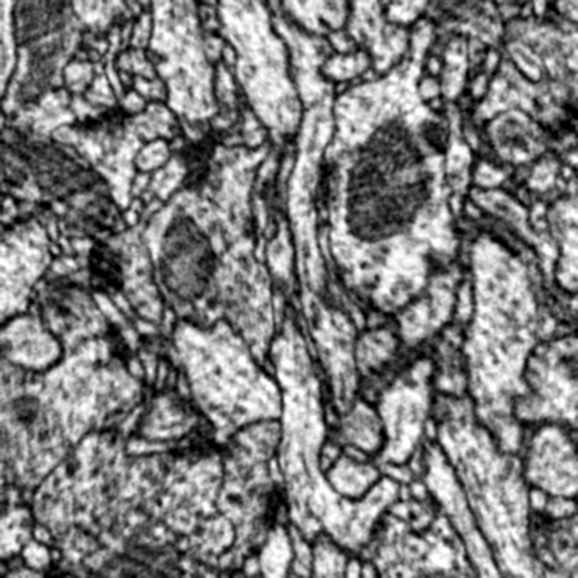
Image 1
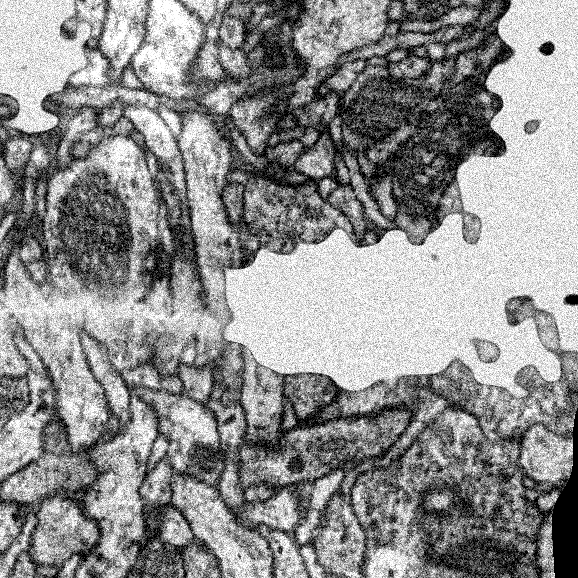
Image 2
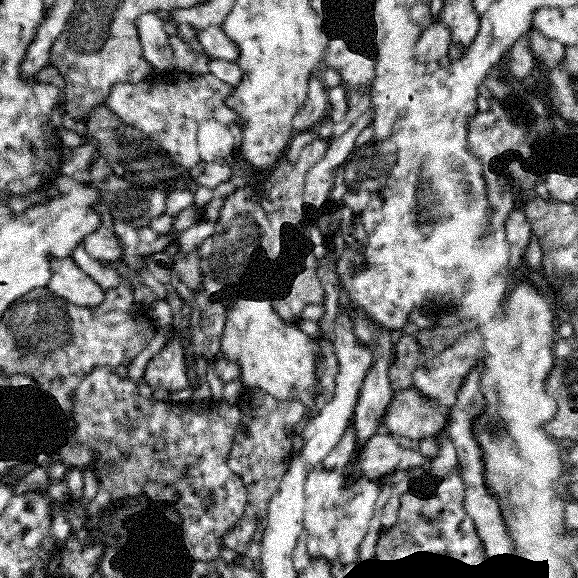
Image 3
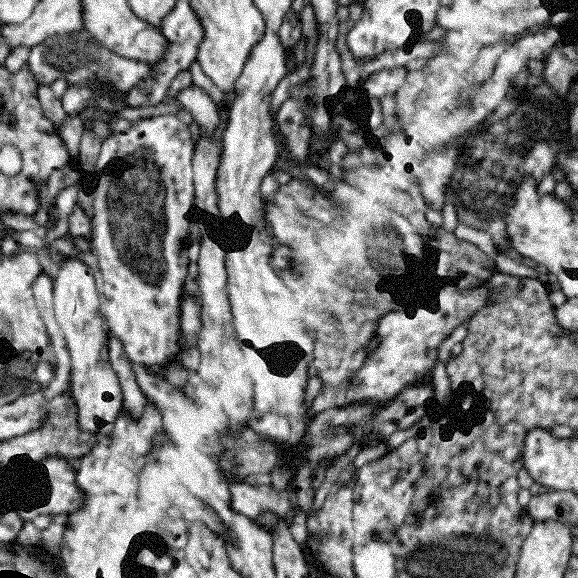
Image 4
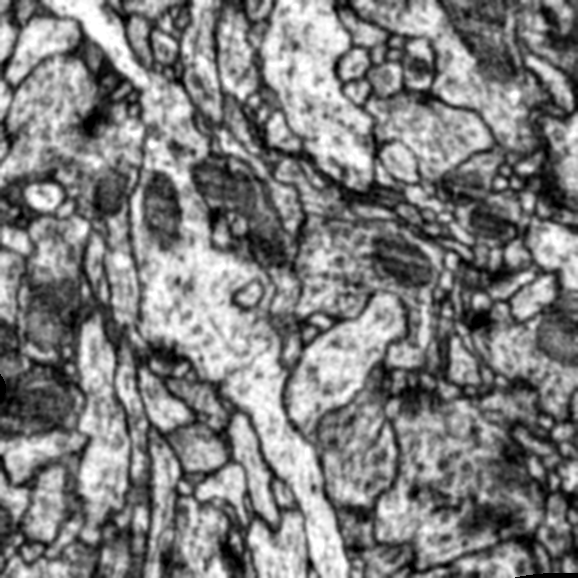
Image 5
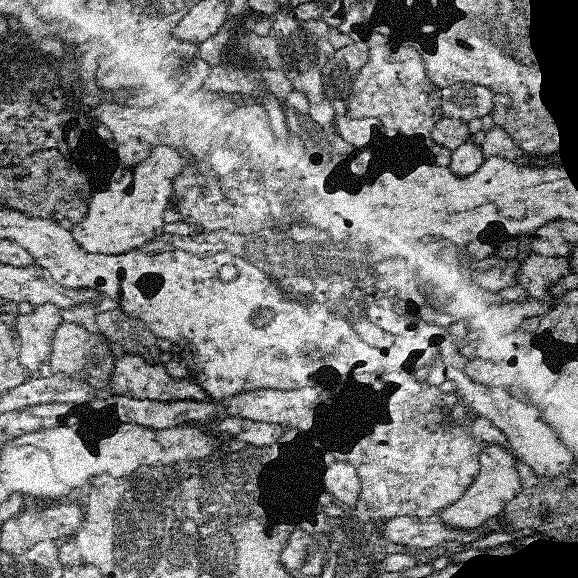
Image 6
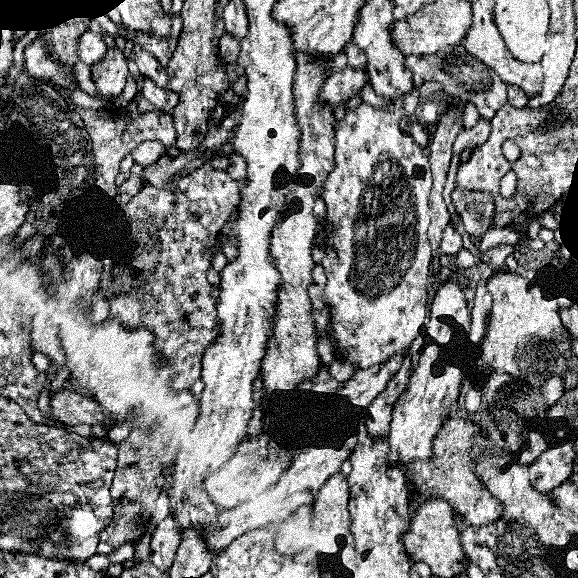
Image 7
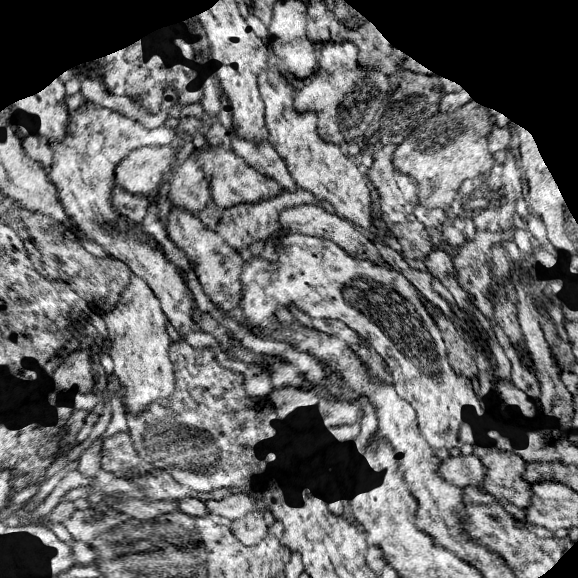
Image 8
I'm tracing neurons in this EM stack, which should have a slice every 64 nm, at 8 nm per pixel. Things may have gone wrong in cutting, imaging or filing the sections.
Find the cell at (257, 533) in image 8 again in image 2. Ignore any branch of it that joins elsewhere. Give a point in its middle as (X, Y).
(317, 164)

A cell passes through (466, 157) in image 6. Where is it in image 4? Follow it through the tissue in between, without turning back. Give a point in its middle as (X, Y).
(386, 83)

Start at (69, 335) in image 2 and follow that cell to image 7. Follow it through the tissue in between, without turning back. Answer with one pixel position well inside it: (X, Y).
(432, 389)

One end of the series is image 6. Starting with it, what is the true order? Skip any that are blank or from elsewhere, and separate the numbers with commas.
6, 5, 3, 8, 1, 7, 4, 2

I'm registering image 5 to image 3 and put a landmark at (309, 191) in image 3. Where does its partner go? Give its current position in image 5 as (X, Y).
(300, 206)

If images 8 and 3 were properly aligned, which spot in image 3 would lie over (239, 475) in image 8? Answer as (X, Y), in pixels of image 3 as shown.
(249, 182)

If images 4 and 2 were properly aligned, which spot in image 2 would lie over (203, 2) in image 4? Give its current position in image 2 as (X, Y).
(130, 12)

